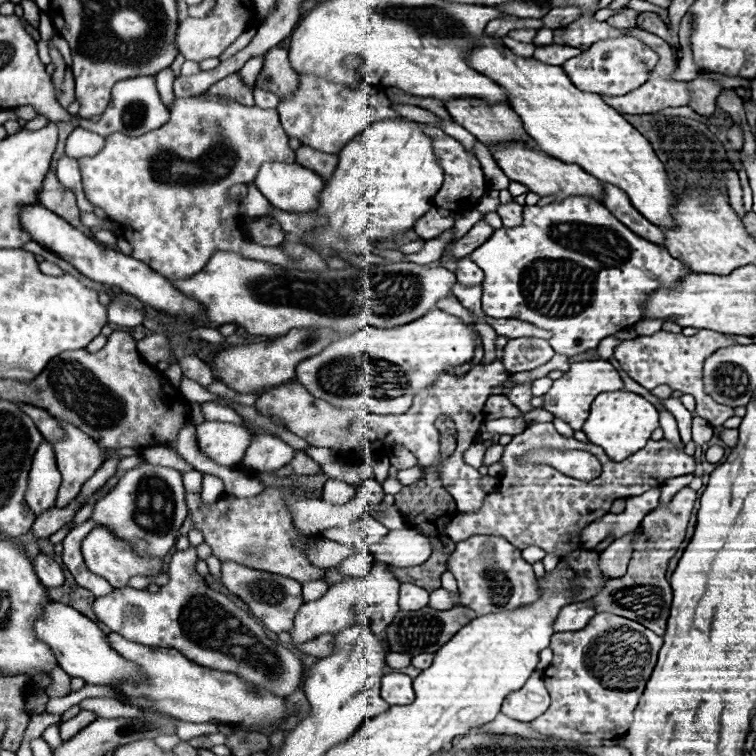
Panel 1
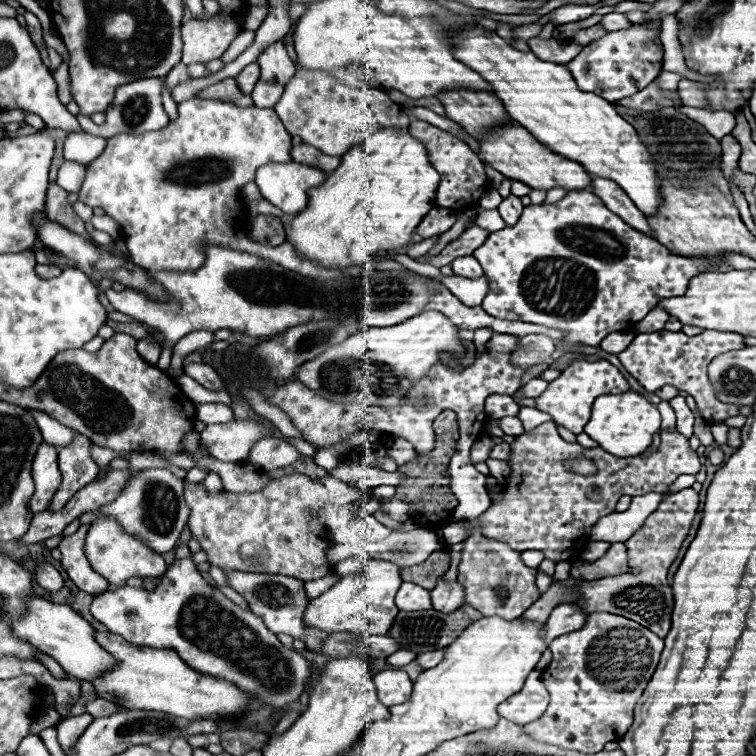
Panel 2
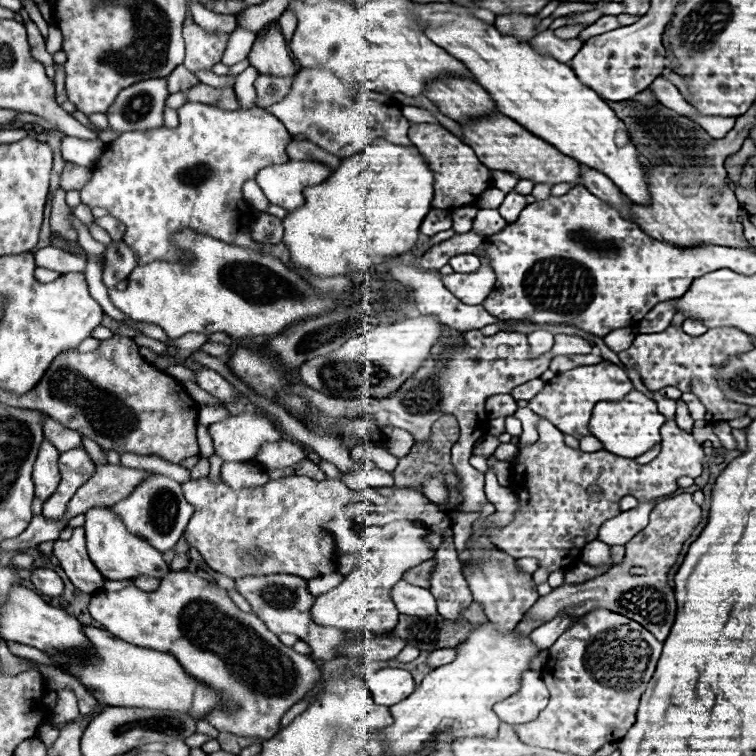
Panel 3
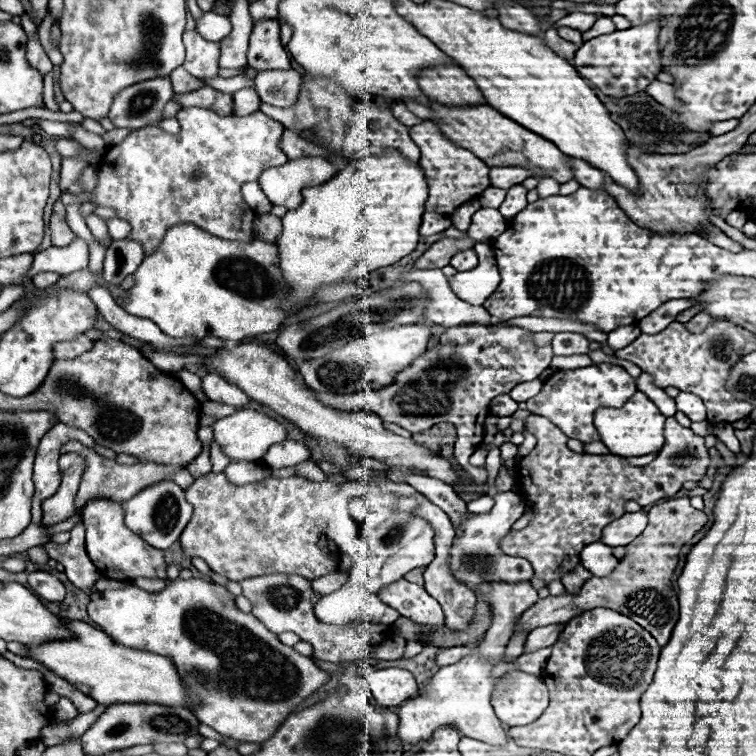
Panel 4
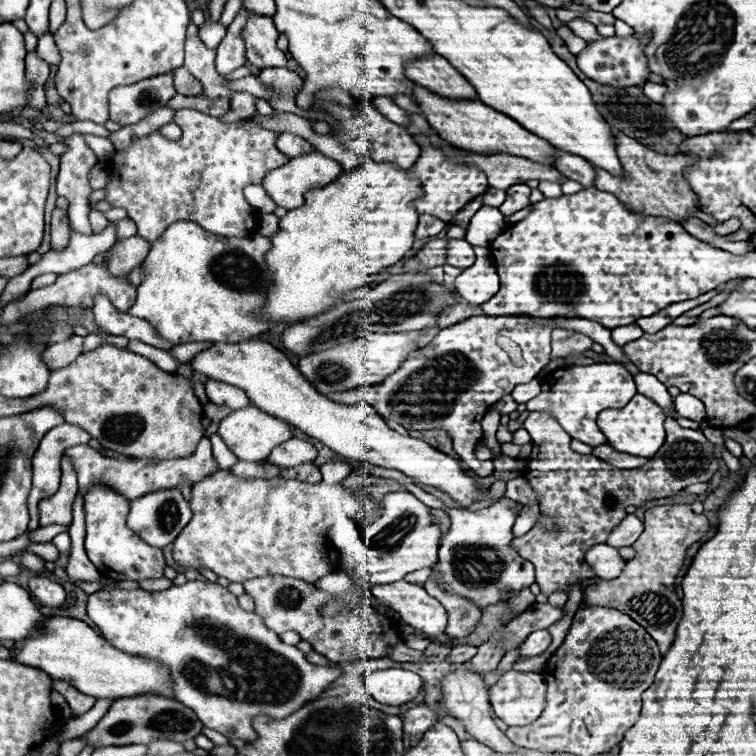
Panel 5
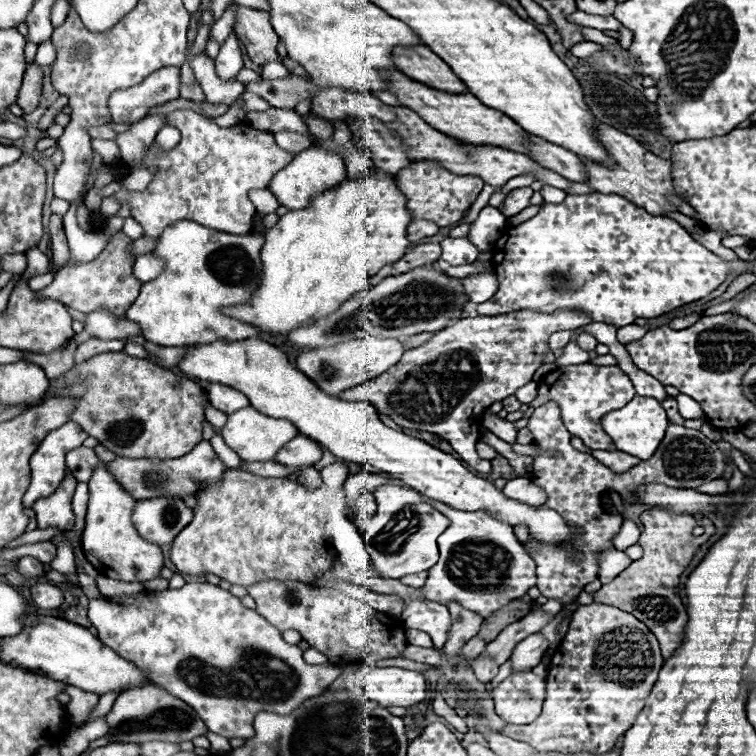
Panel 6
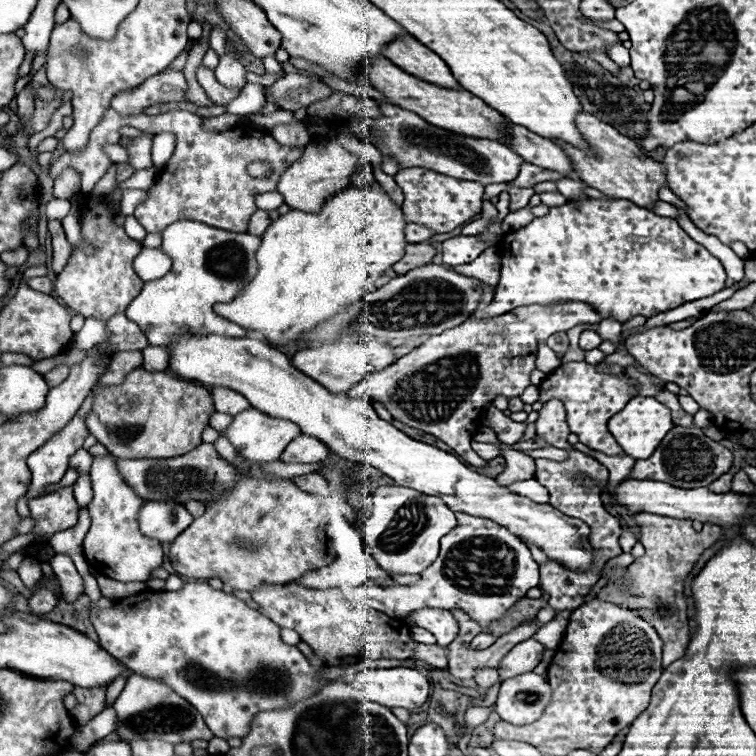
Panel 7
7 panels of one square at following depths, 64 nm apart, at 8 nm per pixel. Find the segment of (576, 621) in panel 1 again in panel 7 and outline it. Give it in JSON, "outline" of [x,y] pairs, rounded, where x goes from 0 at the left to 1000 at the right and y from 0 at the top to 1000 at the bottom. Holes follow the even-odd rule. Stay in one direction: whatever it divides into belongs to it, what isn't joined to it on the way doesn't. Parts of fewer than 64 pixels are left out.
{"outline":[[[698,844],[693,849],[688,849],[661,876],[661,881],[659,881],[661,897],[672,899],[683,892],[704,889],[709,884],[709,878],[717,873],[717,862],[720,862],[720,854],[714,849],[709,849],[706,844]]]}

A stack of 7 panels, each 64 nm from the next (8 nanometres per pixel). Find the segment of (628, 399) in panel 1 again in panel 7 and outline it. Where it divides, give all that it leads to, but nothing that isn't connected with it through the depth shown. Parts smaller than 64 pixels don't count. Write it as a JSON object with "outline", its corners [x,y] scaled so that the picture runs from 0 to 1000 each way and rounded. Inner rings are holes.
{"outline":[[[860,524],[836,526],[828,534],[828,540],[823,545],[817,545],[812,553],[807,553],[807,558],[804,558],[807,574],[825,593],[825,598],[831,603],[836,603],[839,608],[857,606],[868,595],[868,590],[878,582],[878,574],[884,574],[884,569],[889,569],[889,563],[892,563],[892,558],[889,558],[886,542]]]}

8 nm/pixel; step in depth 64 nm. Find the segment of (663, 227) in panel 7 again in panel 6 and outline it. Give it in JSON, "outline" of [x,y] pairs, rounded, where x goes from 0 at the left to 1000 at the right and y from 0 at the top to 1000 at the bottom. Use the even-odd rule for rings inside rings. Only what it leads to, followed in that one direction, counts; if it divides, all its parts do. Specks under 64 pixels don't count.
{"outline":[[[772,257],[772,259],[749,259],[749,265],[743,270],[718,269],[713,282],[702,290],[687,296],[681,302],[675,302],[672,310],[667,310],[653,328],[653,341],[656,341],[656,365],[661,373],[659,386],[640,402],[630,405],[630,413],[635,418],[659,418],[659,415],[672,415],[688,407],[722,407],[722,413],[733,413],[738,407],[767,407],[772,410],[778,418],[786,421],[786,426],[804,426],[812,431],[831,431],[836,429],[841,421],[868,421],[873,415],[881,415],[897,405],[905,405],[910,399],[926,397],[931,392],[937,392],[939,386],[944,386],[963,365],[963,360],[987,360],[989,357],[989,347],[984,344],[974,344],[974,347],[955,347],[947,336],[942,336],[939,331],[934,331],[926,320],[921,320],[894,291],[881,288],[881,286],[862,286],[857,283],[852,275],[836,272],[828,262],[820,262],[815,257]]]}

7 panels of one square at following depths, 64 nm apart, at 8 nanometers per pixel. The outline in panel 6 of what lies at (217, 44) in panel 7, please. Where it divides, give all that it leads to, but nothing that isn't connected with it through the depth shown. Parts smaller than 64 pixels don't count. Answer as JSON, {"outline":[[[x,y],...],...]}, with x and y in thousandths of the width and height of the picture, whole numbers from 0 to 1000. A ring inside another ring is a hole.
{"outline":[[[303,8],[294,22],[282,32],[278,49],[292,61],[307,41],[308,30],[310,12],[307,8]]]}

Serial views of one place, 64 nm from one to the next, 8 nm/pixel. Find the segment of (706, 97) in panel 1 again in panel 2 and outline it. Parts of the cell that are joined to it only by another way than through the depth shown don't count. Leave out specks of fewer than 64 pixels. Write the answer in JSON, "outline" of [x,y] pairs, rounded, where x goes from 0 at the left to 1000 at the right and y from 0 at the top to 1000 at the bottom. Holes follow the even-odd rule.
{"outline":[[[899,106],[897,108],[897,122],[899,122],[902,138],[918,140],[918,143],[931,143],[934,140],[931,119],[926,116],[926,111],[921,111],[915,106]]]}

